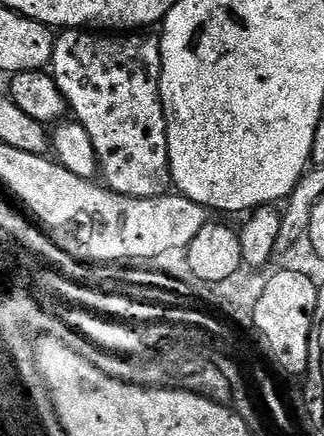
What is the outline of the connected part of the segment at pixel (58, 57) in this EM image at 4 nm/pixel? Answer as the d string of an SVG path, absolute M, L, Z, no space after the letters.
M64 29L56 35L50 74L68 102L75 122L90 133L98 164L98 175L109 191L126 197L158 197L169 194L172 174L168 160L166 117L160 100L160 41L148 33L97 33L92 29Z

